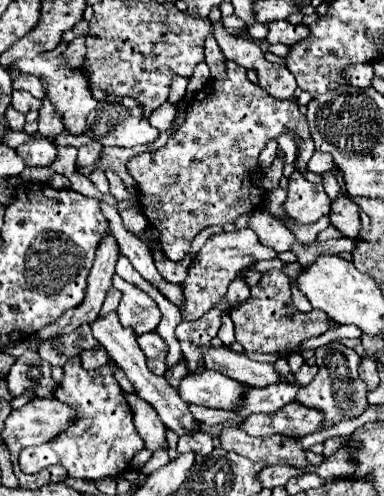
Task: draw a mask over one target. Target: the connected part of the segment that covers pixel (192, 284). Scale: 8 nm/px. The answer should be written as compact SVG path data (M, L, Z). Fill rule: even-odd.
M252 228L210 236L206 240L206 244L202 246L198 258L194 258L192 264L188 266L186 280L180 284L182 292L184 292L184 304L180 306L182 320L192 322L192 320L198 320L200 316L204 316L208 310L212 310L224 298L228 284L236 278L236 274L242 268L246 268L254 260L270 260L270 258L276 258L276 252L272 248L260 244L260 240Z

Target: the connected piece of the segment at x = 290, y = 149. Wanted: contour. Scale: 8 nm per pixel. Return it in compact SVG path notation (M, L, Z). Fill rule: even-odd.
M288 132L276 139L278 147L282 151L282 159L285 164L293 163L296 159L296 144L294 141L294 134Z

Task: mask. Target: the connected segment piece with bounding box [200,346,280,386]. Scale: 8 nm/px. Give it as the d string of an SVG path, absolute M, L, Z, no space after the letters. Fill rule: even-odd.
M202 346L200 352L202 352L204 368L224 372L226 376L232 376L234 380L240 380L242 384L268 386L268 384L280 382L280 376L276 374L272 364L252 362L244 354L238 354L230 350L228 346L220 346L220 348Z

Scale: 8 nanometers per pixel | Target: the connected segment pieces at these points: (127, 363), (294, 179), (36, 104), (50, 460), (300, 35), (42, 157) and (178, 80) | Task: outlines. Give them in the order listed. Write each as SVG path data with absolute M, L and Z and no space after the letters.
M108 312L106 316L98 316L90 326L92 326L94 338L106 348L106 352L110 354L110 358L124 370L124 374L128 376L128 380L132 382L132 386L134 386L134 390L140 394L140 398L144 398L146 402L150 402L150 404L156 408L156 412L158 412L160 420L164 422L164 426L170 428L170 430L174 430L178 436L192 432L196 420L194 420L192 412L188 410L188 404L184 404L184 402L180 400L176 388L172 388L172 386L166 382L166 378L160 378L160 376L152 374L152 372L146 368L146 358L144 358L144 354L140 352L140 348L138 348L138 344L136 344L136 332L132 332L132 328L124 328L124 326L120 324L116 312Z
M296 170L288 178L288 182L288 198L284 202L286 218L278 218L284 226L288 226L286 220L292 220L296 224L314 224L320 216L330 212L330 198L320 184L316 186L308 182Z
M22 90L24 92L24 100L20 100L20 106L14 106L18 112L22 112L22 114L27 114L29 111L38 111L40 108L40 104L42 104L42 100L38 100L38 98L34 98L30 92L26 92L26 90Z
M72 358L64 366L64 380L56 388L54 396L76 408L78 420L68 432L56 436L42 446L30 446L28 452L20 454L20 468L28 474L40 472L46 466L58 464L68 470L72 478L82 480L98 480L98 478L116 478L130 468L130 462L136 452L144 448L144 440L140 440L134 424L132 412L124 398L120 384L114 380L114 366L112 362L96 368L84 370L80 358Z
M278 20L268 24L268 36L266 42L268 44L286 44L286 46L294 46L300 40L308 38L310 30L304 24L290 24L288 20Z
M36 138L18 146L16 152L28 168L32 168L32 166L48 168L48 166L52 166L52 162L56 160L56 154L58 154L56 146L50 140L36 140Z
M174 76L174 78L172 78L170 94L168 94L168 102L170 102L170 104L176 104L176 102L180 102L180 100L184 98L184 94L186 94L186 84L188 84L188 80L186 80L184 76Z

